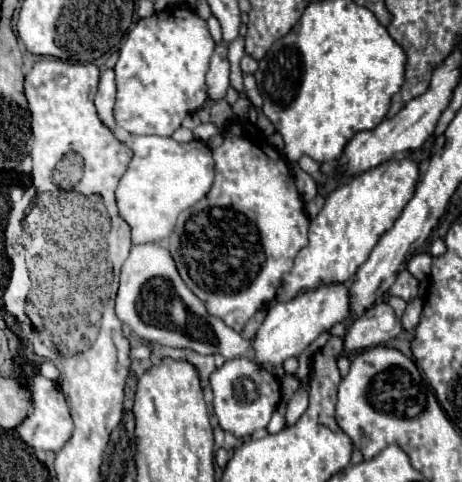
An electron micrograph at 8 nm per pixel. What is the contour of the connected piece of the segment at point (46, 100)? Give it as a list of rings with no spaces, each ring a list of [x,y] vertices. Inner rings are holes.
[[[42,59],[32,67],[30,73],[26,73],[24,93],[32,111],[32,135],[34,135],[32,157],[34,159],[54,157],[60,161],[52,177],[52,183],[56,187],[64,191],[74,189],[82,195],[102,197],[112,217],[112,231],[108,233],[108,247],[110,247],[108,253],[110,253],[110,261],[118,263],[118,273],[120,273],[120,267],[128,257],[132,241],[130,241],[128,223],[118,215],[114,191],[120,177],[128,169],[132,151],[124,143],[120,143],[114,137],[114,133],[108,127],[104,127],[104,123],[98,119],[98,113],[94,107],[98,77],[100,77],[100,71],[92,63],[72,65],[60,59]]]

